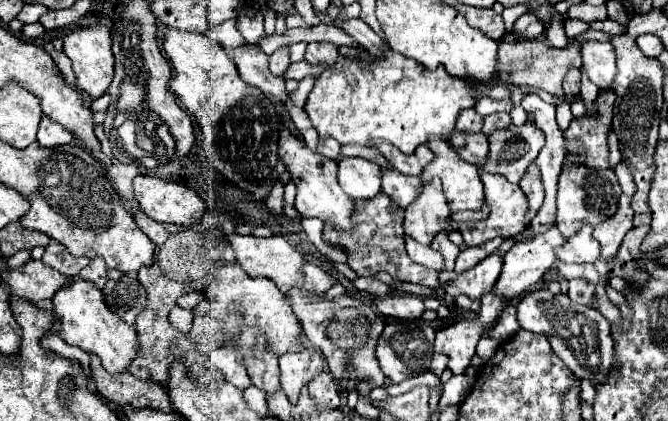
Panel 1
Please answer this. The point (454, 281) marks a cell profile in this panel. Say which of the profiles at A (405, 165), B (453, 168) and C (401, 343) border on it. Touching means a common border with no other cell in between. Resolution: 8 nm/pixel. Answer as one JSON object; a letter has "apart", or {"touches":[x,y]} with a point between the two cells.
{"A":"apart","B":"apart","C":"apart"}

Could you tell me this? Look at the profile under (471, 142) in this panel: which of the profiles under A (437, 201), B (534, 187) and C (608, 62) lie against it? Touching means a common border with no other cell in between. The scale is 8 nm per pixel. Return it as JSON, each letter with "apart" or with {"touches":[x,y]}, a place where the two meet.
{"A":"apart","B":"apart","C":"apart"}

